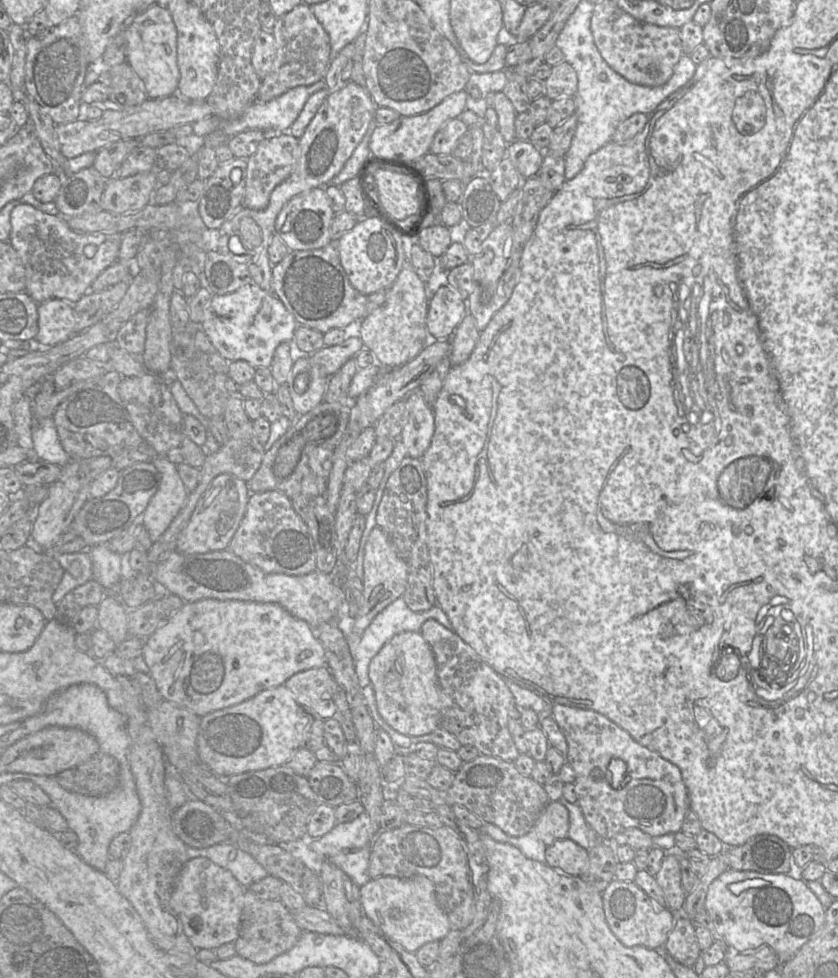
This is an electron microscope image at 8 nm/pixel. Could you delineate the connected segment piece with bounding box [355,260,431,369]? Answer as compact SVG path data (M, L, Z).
M409 260L386 290L384 303L355 326L356 334L365 349L370 350L381 368L398 368L412 359L427 345L429 333L426 316L430 292L427 285L418 277Z

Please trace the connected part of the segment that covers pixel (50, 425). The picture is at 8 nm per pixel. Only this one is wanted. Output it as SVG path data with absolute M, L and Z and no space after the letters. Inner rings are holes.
M52 417L34 421L33 449L40 460L60 467L70 462L69 455L63 449Z

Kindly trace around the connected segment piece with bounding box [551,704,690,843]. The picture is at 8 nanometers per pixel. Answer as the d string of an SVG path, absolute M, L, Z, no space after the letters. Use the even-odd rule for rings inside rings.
M554 704L551 716L568 744L566 762L575 772L577 804L600 840L612 843L617 833L631 827L651 837L681 831L690 810L690 801L681 771L675 764L639 744L628 732L599 712ZM612 758L622 759L627 764L631 780L622 788L612 788L605 779ZM595 768L601 771L599 780L592 778L591 772Z

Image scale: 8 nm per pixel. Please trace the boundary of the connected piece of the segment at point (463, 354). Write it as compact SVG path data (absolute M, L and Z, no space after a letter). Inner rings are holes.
M465 311L462 321L450 338L449 360L451 366L461 365L470 357L477 344L479 335L480 332L476 328L475 319L470 313Z

